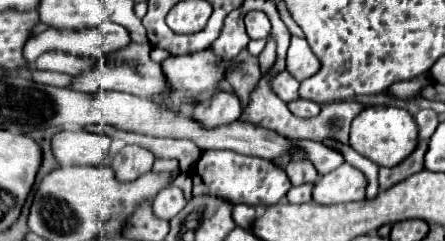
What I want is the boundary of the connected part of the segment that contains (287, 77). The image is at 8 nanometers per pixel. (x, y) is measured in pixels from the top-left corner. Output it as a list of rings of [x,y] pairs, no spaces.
[[[281,70],[279,74],[275,74],[271,80],[271,90],[283,100],[283,102],[291,102],[295,100],[299,94],[299,82],[295,78],[291,78],[291,74],[287,70]]]

